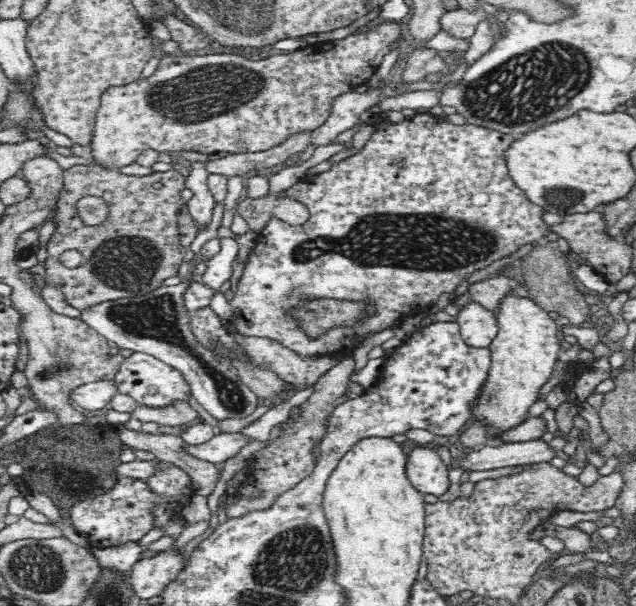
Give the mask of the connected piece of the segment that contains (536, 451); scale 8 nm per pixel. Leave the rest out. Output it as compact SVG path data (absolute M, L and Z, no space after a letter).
M538 439L480 446L461 463L458 461L453 466L469 471L488 471L509 466L528 467L530 464L549 463L555 457L556 452L548 442Z

